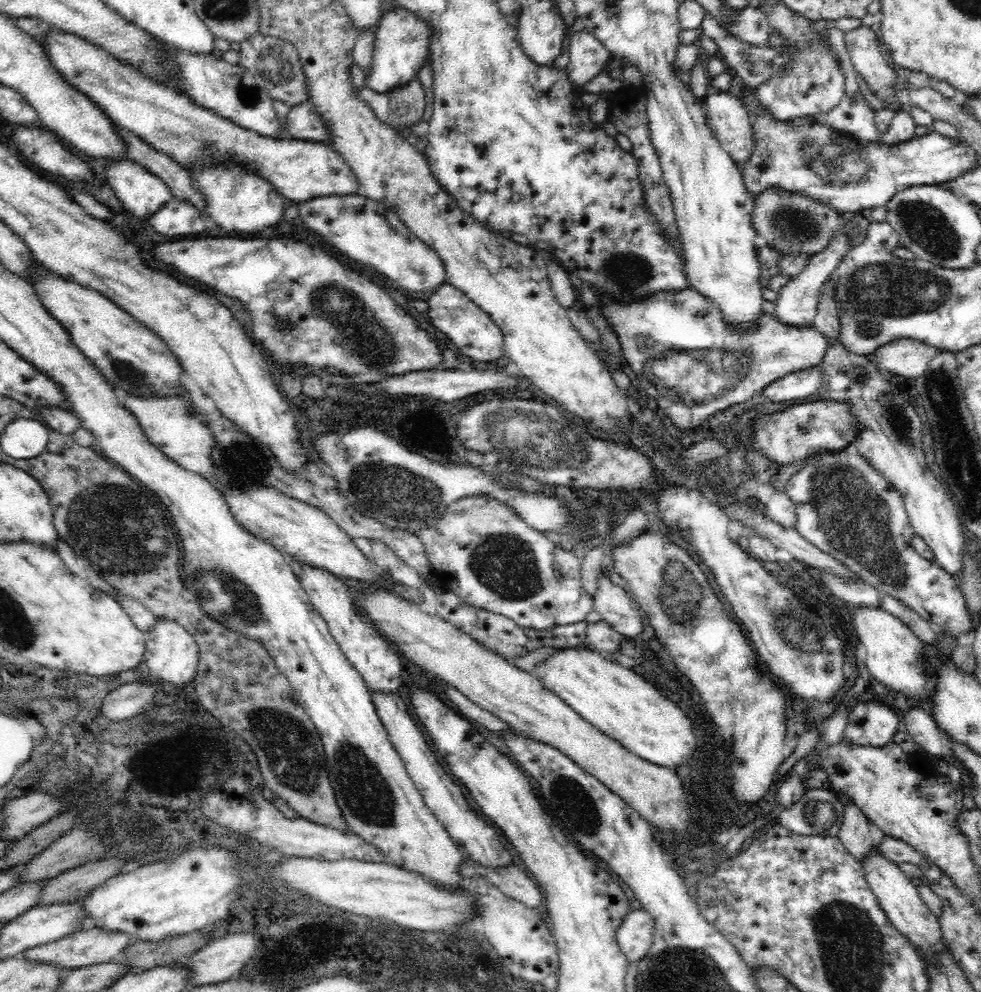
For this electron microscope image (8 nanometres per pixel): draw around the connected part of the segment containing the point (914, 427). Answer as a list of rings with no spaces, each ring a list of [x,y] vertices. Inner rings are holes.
[[[834,343],[825,352],[820,366],[820,384],[816,388],[815,398],[850,405],[850,413],[856,417],[856,438],[854,438],[854,444],[851,447],[900,493],[914,534],[921,536],[932,549],[935,562],[958,580],[962,569],[962,548],[964,548],[962,522],[960,522],[960,516],[950,499],[947,488],[936,479],[934,469],[926,464],[924,450],[922,450],[922,436],[924,436],[922,433],[923,423],[920,422],[922,414],[914,412],[914,408],[908,402],[910,399],[902,396],[898,390],[892,390],[892,383],[883,377],[875,362],[872,364],[868,358],[870,357],[850,353],[840,343]]]

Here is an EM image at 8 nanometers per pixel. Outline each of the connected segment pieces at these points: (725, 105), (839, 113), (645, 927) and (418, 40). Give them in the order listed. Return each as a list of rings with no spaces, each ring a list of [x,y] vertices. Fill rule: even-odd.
[[[735,90],[704,97],[707,118],[720,147],[739,167],[748,166],[753,152],[751,114]]]
[[[859,90],[854,97],[846,95],[830,114],[820,116],[818,120],[860,142],[874,142],[879,140],[880,135],[875,118],[875,110],[867,104]]]
[[[647,910],[630,911],[616,931],[617,942],[629,962],[637,962],[648,954],[654,942],[654,919]]]
[[[386,9],[377,22],[372,62],[367,71],[366,87],[377,94],[394,94],[417,78],[420,69],[428,63],[428,36],[432,31],[423,20],[404,9]]]

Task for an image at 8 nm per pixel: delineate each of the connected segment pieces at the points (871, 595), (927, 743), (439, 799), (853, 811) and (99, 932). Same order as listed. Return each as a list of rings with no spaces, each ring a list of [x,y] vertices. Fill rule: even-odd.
[[[821,569],[822,585],[828,587],[830,592],[844,601],[845,604],[854,607],[880,607],[882,593],[876,587],[864,583],[860,578],[842,579],[830,573],[824,573]]]
[[[911,706],[902,714],[902,729],[912,735],[912,738],[923,746],[923,752],[943,757],[941,732],[936,727],[933,716],[928,716],[928,711],[920,706]]]
[[[369,690],[372,705],[376,709],[377,716],[382,722],[388,738],[400,755],[400,758],[406,765],[408,774],[415,782],[416,788],[420,791],[426,806],[436,815],[444,828],[450,833],[455,845],[459,846],[459,851],[463,860],[473,860],[482,866],[507,866],[512,863],[512,857],[500,838],[496,835],[494,827],[488,825],[484,820],[478,818],[470,809],[464,800],[464,793],[458,788],[458,784],[454,784],[454,780],[450,779],[447,772],[439,765],[434,758],[434,754],[430,752],[424,736],[423,730],[414,724],[414,719],[410,715],[406,704],[402,702],[402,697],[397,692],[386,690]]]
[[[840,796],[842,800],[842,822],[837,837],[844,843],[854,858],[862,858],[872,848],[872,838],[868,833],[869,818],[852,800]]]
[[[92,926],[88,929],[78,929],[72,934],[63,936],[60,940],[46,942],[46,944],[40,944],[36,948],[29,948],[23,951],[21,956],[31,958],[36,962],[54,962],[54,966],[66,966],[73,970],[80,968],[80,966],[88,966],[88,964],[100,964],[100,962],[115,960],[127,946],[134,942],[136,942],[134,938],[121,930],[106,930],[99,926]]]

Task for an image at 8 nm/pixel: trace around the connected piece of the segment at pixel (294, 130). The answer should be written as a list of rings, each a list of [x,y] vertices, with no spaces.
[[[305,101],[298,105],[292,105],[287,116],[286,134],[289,137],[331,144],[327,126],[319,114],[314,111],[312,104]]]

